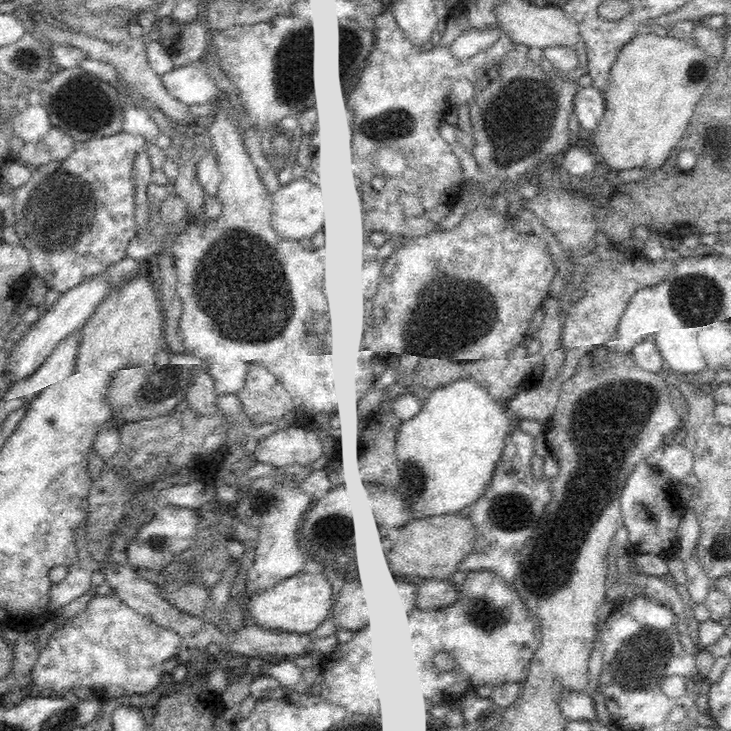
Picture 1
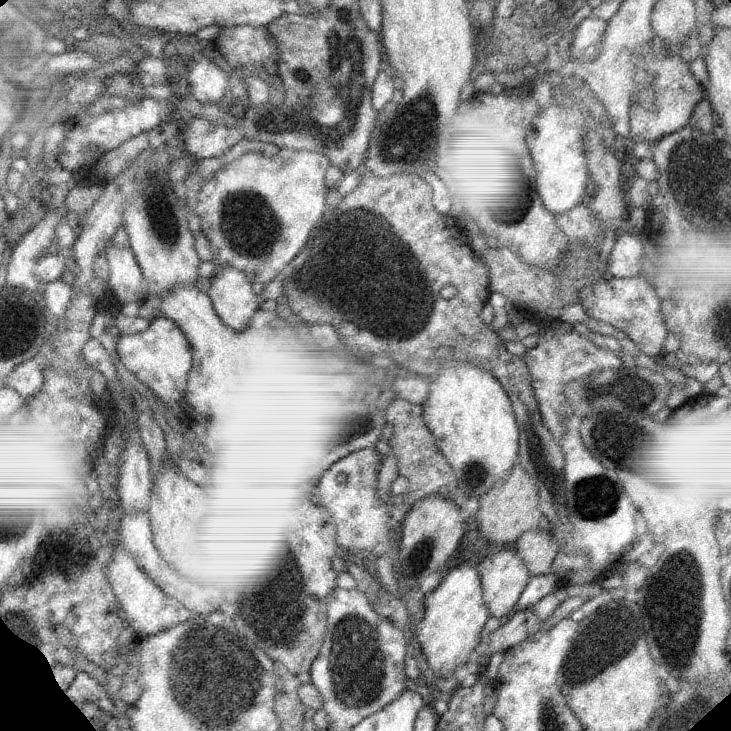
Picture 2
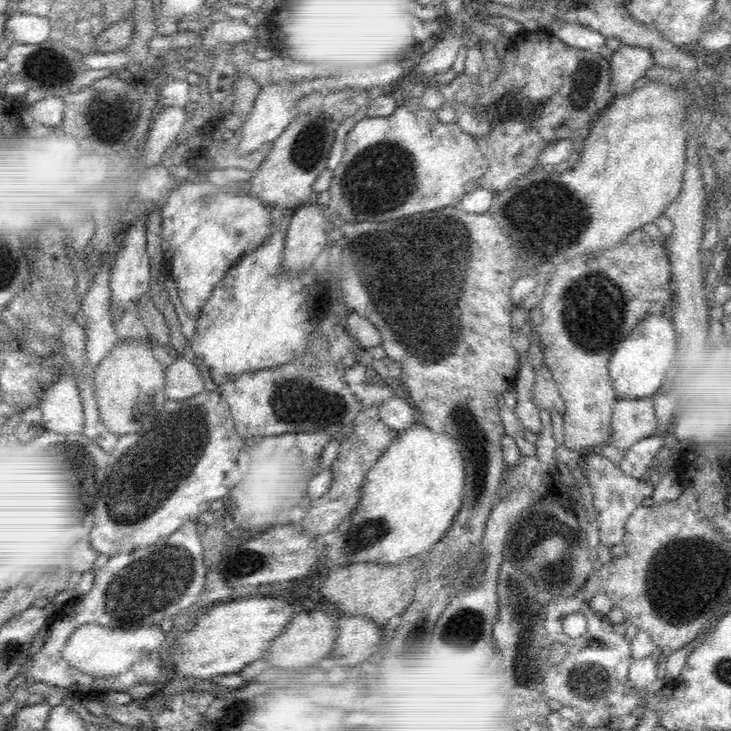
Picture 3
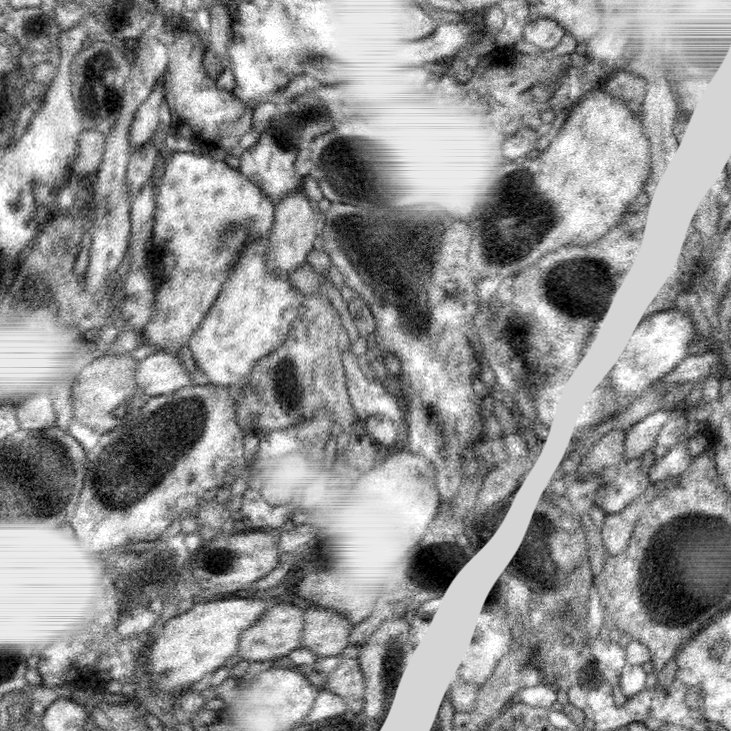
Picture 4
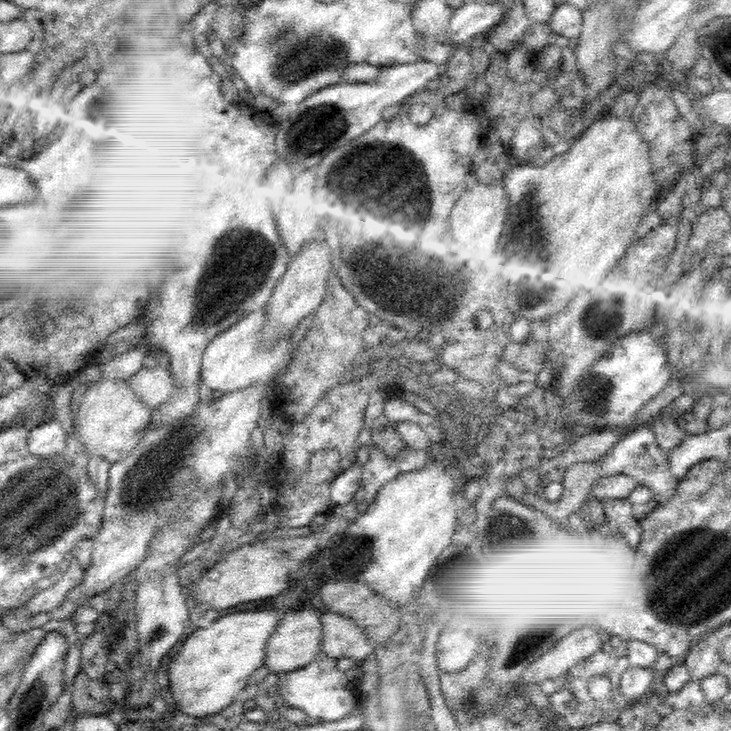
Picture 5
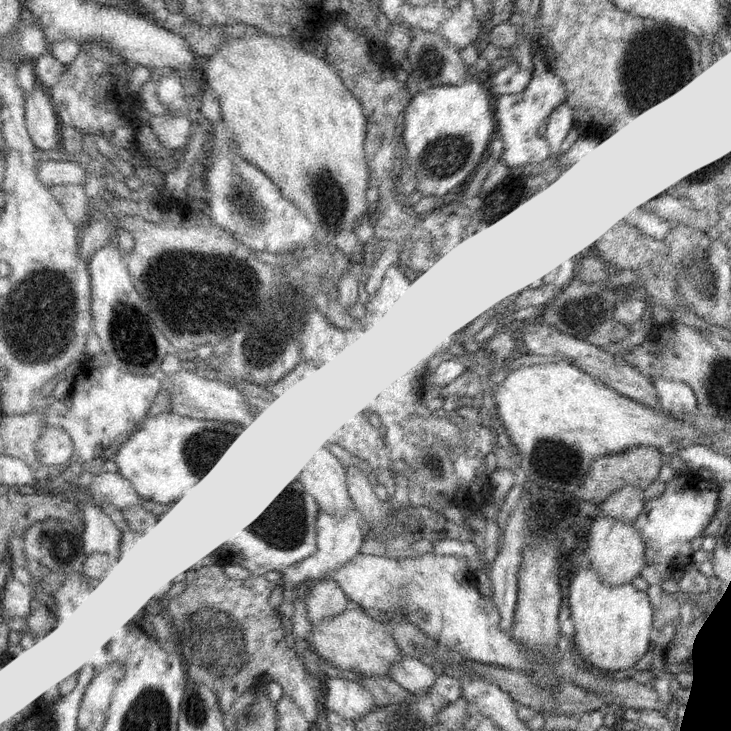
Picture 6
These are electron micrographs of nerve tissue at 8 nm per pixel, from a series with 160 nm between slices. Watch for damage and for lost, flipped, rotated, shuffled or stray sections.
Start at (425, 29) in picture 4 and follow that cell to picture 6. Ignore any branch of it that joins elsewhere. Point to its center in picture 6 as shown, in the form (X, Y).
(54, 172)

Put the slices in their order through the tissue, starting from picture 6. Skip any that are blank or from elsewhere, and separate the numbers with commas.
6, 5, 4, 3, 2, 1

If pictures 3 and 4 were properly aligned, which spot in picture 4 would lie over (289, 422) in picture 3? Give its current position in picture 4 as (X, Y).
(287, 419)

